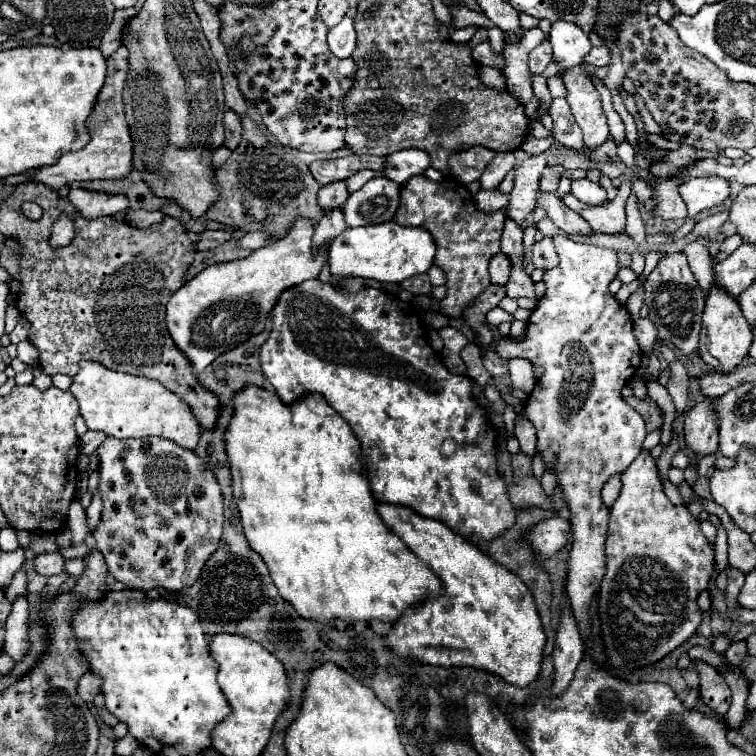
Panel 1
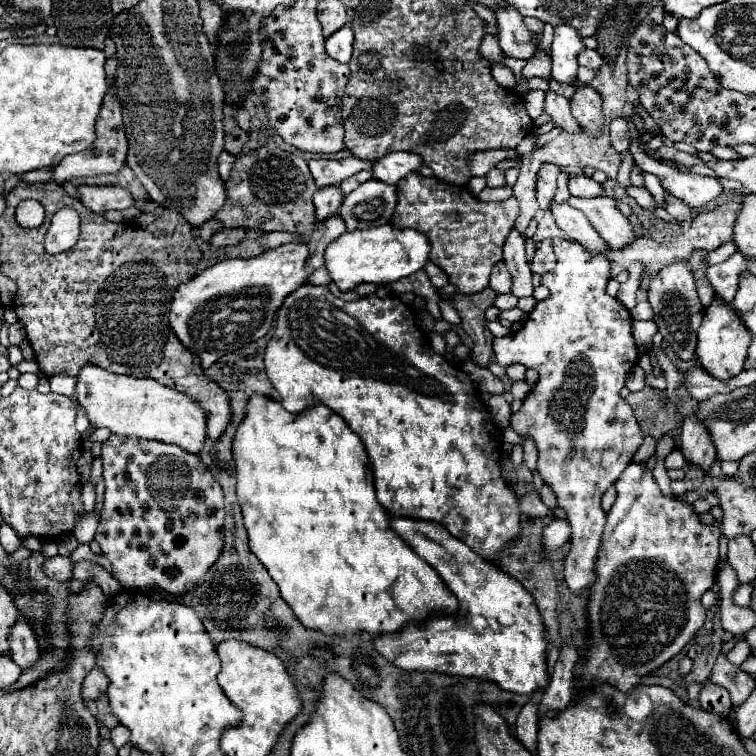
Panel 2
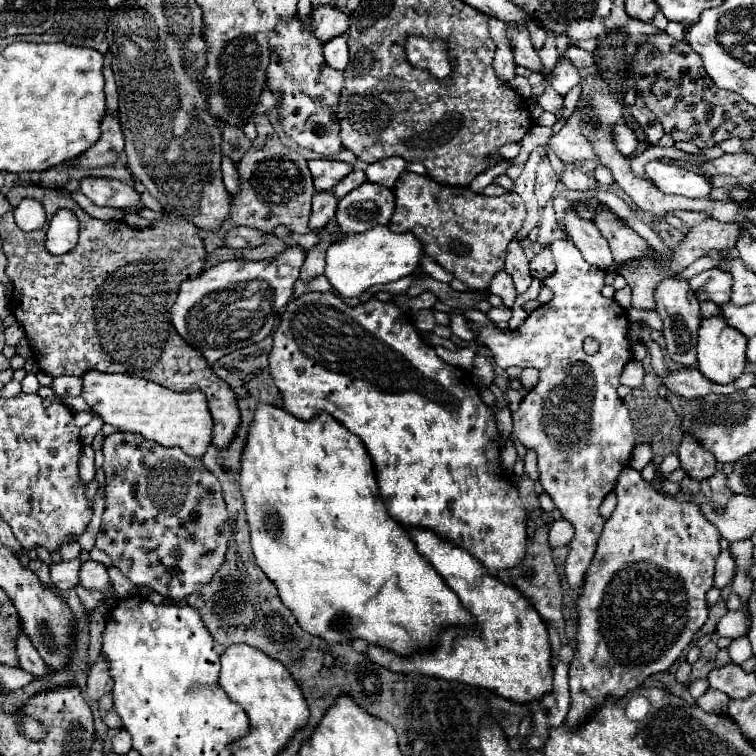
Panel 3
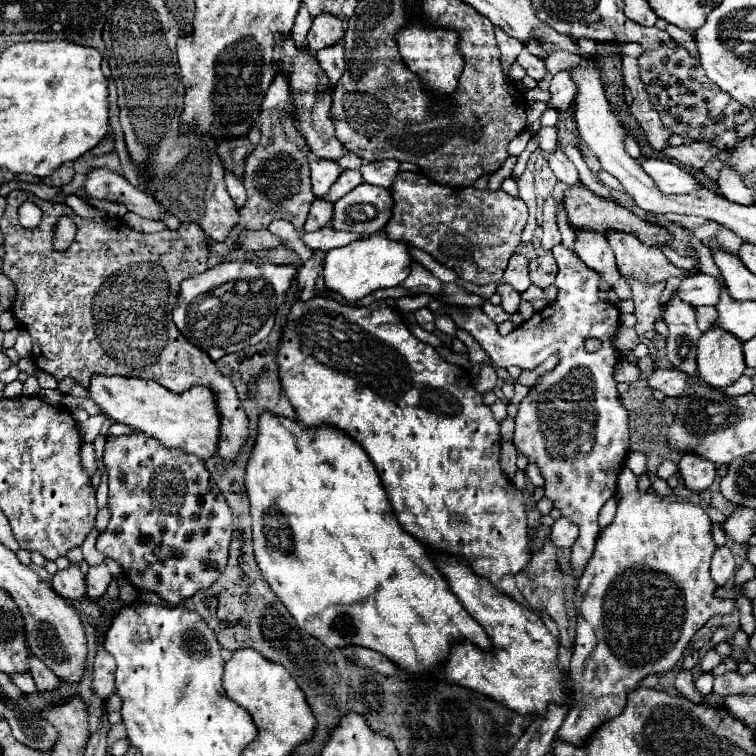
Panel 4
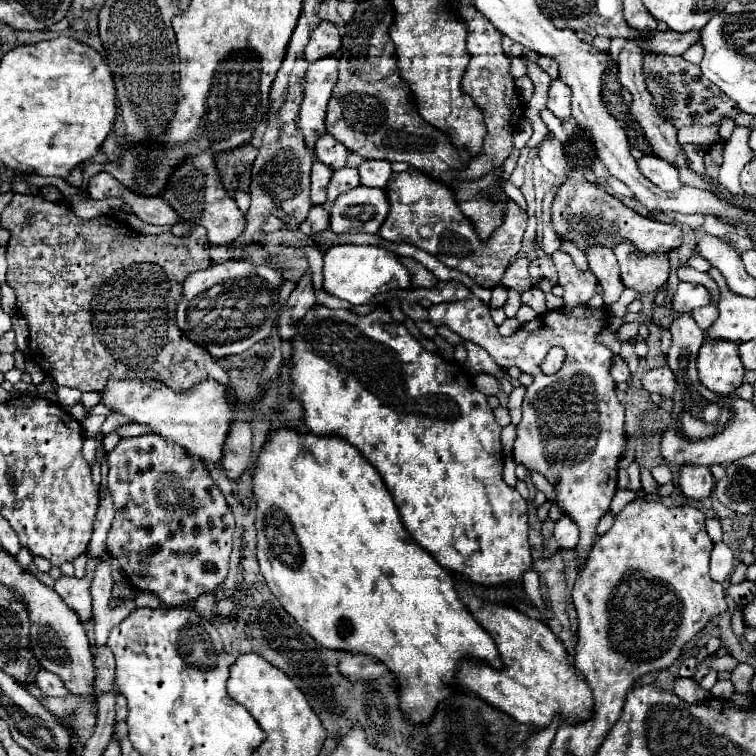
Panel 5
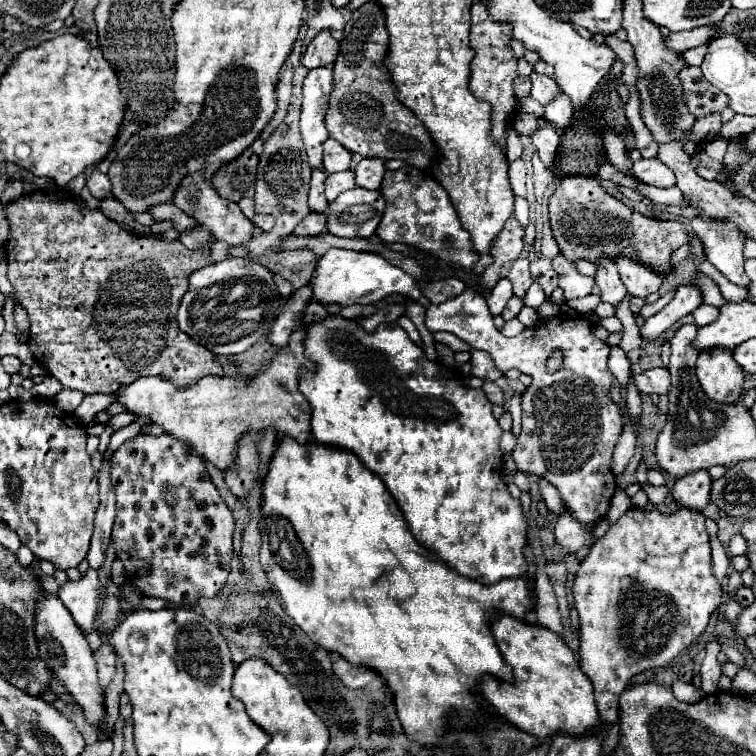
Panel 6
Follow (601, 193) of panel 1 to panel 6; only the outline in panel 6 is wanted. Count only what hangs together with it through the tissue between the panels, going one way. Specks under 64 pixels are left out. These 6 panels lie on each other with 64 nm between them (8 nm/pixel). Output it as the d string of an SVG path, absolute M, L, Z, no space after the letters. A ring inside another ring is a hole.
M546 122L534 130L534 134L530 136L532 144L536 146L542 162L552 168L554 164L554 156L556 156L556 150L558 150L558 142L560 142L560 134L554 132L554 128L550 128Z

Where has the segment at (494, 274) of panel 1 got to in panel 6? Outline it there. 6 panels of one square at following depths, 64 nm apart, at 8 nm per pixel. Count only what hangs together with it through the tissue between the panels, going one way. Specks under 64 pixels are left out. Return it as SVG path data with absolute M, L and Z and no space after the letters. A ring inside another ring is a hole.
M512 296L512 298L508 300L508 304L506 304L506 308L504 308L504 312L502 312L502 318L504 318L506 322L508 322L508 320L512 320L512 318L516 318L522 306L524 306L524 302L522 302L520 298L516 298L516 296Z

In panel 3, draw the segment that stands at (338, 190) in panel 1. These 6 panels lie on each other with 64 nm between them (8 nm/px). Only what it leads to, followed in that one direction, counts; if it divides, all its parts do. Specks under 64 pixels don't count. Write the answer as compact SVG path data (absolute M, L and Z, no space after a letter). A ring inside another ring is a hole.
M316 192L314 200L312 200L312 214L310 214L308 228L322 230L328 222L332 222L332 218L336 214L336 204L338 204L338 200L332 192Z

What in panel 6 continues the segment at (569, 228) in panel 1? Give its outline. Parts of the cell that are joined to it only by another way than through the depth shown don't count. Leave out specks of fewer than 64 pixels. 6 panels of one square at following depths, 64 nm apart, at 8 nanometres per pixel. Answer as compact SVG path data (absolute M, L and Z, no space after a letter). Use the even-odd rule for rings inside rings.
M610 258L600 260L598 272L596 272L596 286L600 290L602 302L610 302L612 306L620 304L624 300L624 296L628 294L620 276L618 276L616 264Z

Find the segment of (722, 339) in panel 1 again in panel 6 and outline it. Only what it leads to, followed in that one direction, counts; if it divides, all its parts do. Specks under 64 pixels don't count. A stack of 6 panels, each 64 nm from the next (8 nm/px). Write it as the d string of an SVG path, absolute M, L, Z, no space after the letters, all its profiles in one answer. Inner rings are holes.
M730 350L700 352L696 376L704 394L718 404L732 404L742 394L744 372L734 362Z

